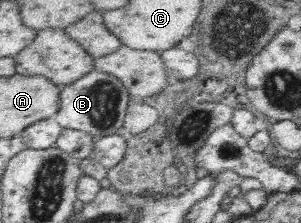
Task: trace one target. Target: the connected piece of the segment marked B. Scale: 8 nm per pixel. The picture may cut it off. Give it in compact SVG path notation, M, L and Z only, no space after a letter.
M93 71L75 81L75 83L62 86L61 107L54 116L62 128L81 130L96 138L107 137L117 133L118 129L124 127L124 117L130 102L129 90L120 79L109 73Z

